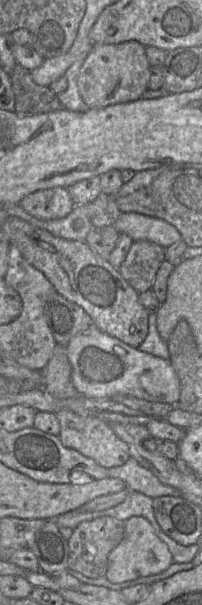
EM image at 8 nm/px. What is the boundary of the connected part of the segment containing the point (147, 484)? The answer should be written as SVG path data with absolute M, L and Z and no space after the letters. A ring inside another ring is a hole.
M131 456L123 465L109 468L107 471L108 478L121 479L129 490L142 493L152 499L161 496L178 497L181 495L179 490L163 484Z

